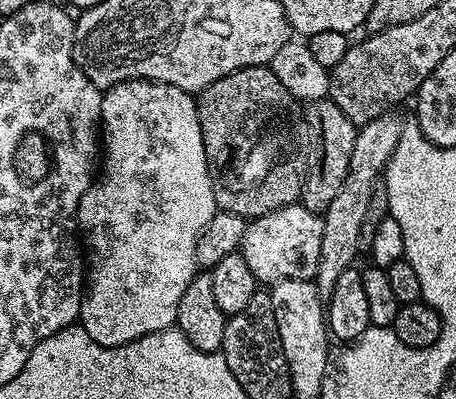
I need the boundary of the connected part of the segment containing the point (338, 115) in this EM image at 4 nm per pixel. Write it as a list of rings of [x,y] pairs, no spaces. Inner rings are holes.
[[[328,97],[304,104],[303,123],[304,126],[306,123],[311,130],[317,131],[317,160],[310,165],[309,171],[307,167],[304,172],[299,202],[307,209],[323,213],[329,208],[331,201],[339,197],[339,189],[343,189],[343,181],[351,165],[351,149],[355,149],[355,137],[359,127]]]

